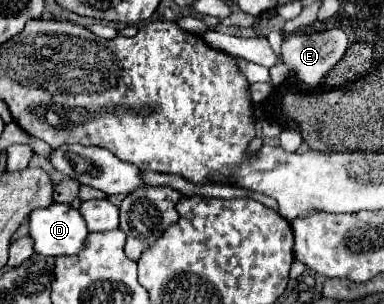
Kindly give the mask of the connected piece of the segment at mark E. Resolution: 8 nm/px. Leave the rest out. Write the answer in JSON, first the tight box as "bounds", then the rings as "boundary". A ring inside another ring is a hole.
{"bounds":[281,27,349,87],"boundary":[[[337,27],[321,31],[321,33],[309,33],[309,35],[291,33],[291,35],[285,35],[283,39],[281,59],[307,87],[317,87],[323,83],[323,77],[331,71],[331,67],[343,57],[347,47],[349,47],[349,37],[343,29],[337,29]]]}

